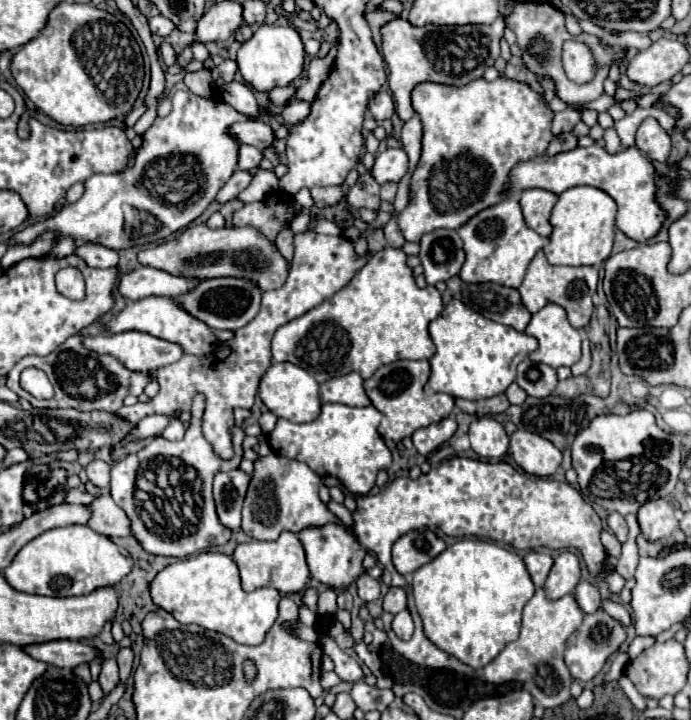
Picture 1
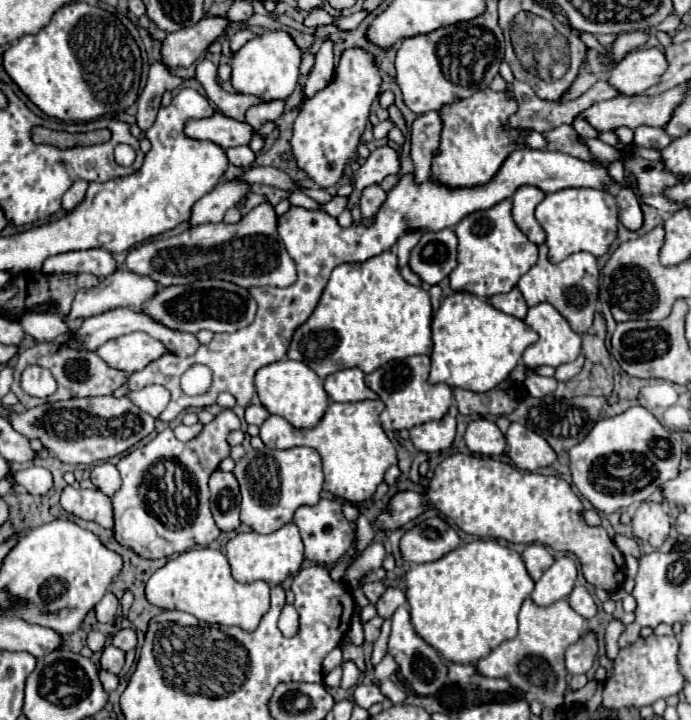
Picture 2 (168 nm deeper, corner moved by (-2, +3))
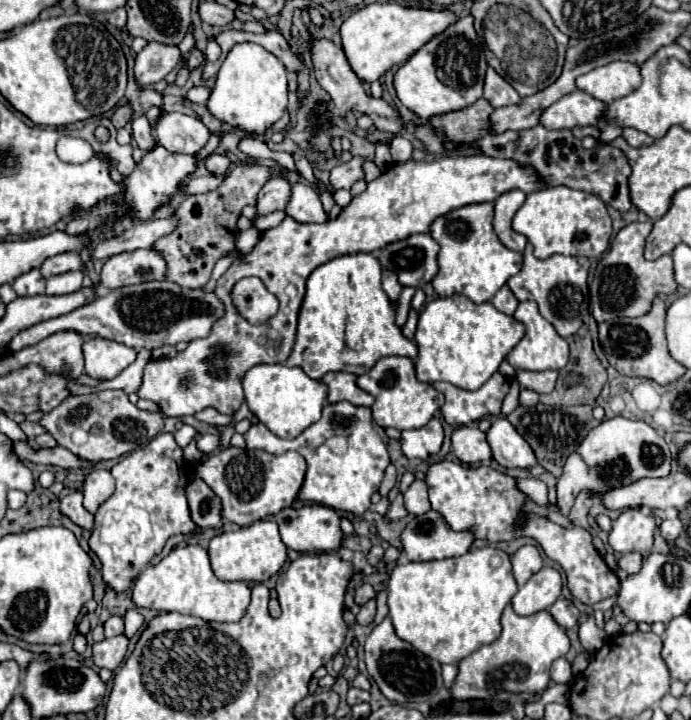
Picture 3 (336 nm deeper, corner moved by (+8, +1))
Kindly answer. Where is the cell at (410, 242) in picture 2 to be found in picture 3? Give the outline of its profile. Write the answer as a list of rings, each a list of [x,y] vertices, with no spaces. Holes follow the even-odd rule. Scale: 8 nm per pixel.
[[[386,272],[386,274],[384,274],[384,278],[382,278],[382,288],[384,288],[384,292],[388,294],[390,302],[398,304],[398,298],[400,298],[402,286],[400,286],[400,282],[394,278],[392,272]]]

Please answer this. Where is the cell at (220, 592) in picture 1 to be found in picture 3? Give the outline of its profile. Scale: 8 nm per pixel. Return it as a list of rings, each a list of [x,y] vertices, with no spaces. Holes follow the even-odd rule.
[[[190,544],[174,548],[158,564],[142,570],[142,574],[134,582],[132,600],[138,608],[180,612],[198,616],[206,622],[238,622],[250,604],[250,588],[246,582],[218,580],[210,568],[208,552],[198,544]]]

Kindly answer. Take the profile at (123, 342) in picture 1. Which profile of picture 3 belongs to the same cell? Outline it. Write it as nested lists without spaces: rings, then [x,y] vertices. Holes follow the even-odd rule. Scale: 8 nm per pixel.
[[[88,338],[82,346],[86,374],[96,380],[112,380],[126,366],[136,360],[136,350],[124,344],[104,340],[104,338]]]

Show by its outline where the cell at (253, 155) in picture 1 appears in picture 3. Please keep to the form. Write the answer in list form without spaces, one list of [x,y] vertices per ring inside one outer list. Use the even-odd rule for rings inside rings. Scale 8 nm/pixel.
[[[212,154],[206,162],[206,168],[214,174],[214,176],[224,176],[226,172],[228,172],[228,168],[230,168],[230,160],[226,158],[226,156],[222,156],[222,154]]]

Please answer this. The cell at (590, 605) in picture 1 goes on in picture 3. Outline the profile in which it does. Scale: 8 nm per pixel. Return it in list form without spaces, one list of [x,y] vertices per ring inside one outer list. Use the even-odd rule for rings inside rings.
[[[558,598],[552,608],[550,608],[550,614],[552,618],[556,620],[556,624],[560,624],[562,628],[572,628],[578,618],[580,618],[580,612],[578,608],[570,602],[570,600],[564,600],[564,598]]]

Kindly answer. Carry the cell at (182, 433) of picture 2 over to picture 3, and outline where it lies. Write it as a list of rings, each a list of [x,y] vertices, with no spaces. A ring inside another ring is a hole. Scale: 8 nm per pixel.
[[[182,426],[180,430],[176,430],[174,432],[174,438],[176,438],[176,444],[180,446],[180,448],[184,448],[184,446],[188,446],[192,440],[194,440],[194,436],[196,436],[196,430],[192,428],[192,426]]]

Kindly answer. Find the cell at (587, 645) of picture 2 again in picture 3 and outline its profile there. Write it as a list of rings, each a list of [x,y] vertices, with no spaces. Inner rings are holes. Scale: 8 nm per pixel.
[[[558,658],[552,668],[550,668],[550,678],[556,682],[556,684],[570,684],[572,682],[572,668],[570,668],[570,662],[566,658]]]

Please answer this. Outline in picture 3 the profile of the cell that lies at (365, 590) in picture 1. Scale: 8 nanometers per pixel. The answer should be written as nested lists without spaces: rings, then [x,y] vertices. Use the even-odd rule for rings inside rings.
[[[362,584],[362,586],[358,586],[356,588],[356,594],[354,594],[354,600],[356,600],[356,604],[366,604],[368,600],[372,600],[376,596],[376,592],[374,592],[374,588],[370,586],[370,584]]]

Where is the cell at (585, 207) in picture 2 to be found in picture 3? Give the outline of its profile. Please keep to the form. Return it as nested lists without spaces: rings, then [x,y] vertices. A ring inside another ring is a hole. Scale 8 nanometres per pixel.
[[[556,186],[528,194],[526,202],[512,218],[512,228],[528,238],[536,258],[548,258],[552,254],[598,258],[610,246],[612,218],[598,196],[568,186]]]

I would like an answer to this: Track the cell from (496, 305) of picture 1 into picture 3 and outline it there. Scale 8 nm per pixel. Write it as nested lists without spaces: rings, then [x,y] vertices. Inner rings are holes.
[[[502,286],[502,288],[496,292],[496,296],[492,298],[492,304],[494,304],[500,312],[512,316],[514,310],[516,310],[516,306],[518,306],[518,300],[516,300],[516,296],[512,294],[512,290],[508,290],[508,286]]]

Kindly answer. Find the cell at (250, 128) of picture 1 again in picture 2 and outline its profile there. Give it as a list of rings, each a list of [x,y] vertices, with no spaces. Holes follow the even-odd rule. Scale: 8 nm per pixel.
[[[216,112],[210,118],[202,120],[190,120],[184,128],[186,136],[198,138],[198,140],[210,140],[222,148],[250,144],[254,130],[248,122],[240,122],[234,118],[228,118],[220,112]]]

